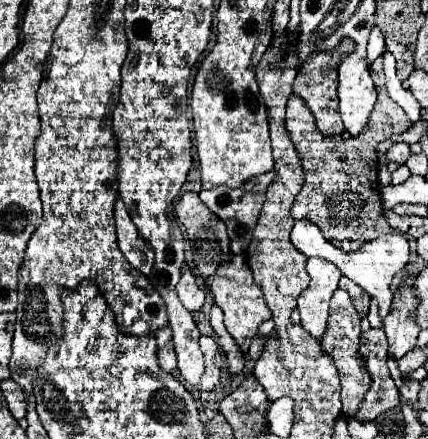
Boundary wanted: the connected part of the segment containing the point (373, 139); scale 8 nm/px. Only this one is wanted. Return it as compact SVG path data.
M377 58L369 66L375 90L377 90L377 102L369 116L369 122L365 124L363 132L357 136L341 134L341 136L321 136L321 132L315 126L311 110L305 106L301 98L295 94L287 102L287 118L285 126L291 134L291 140L295 144L297 154L301 156L301 166L305 174L305 182L301 192L295 196L291 214L293 220L311 220L319 226L323 236L329 242L341 242L341 240L355 240L359 244L379 238L381 234L395 232L387 220L381 206L381 192L379 192L379 178L377 178L377 144L393 134L403 134L411 128L411 120L403 112L399 104L395 104L385 90L385 76L381 58Z

